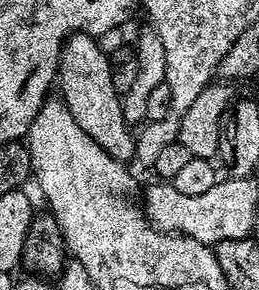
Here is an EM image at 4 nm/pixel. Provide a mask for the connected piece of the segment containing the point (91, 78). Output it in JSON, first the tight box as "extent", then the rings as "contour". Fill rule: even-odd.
{"extent":[57,33,135,163],"contour":[[[71,33],[62,47],[62,57],[58,61],[57,88],[62,88],[60,100],[72,111],[84,135],[92,135],[108,155],[126,163],[134,157],[135,134],[132,126],[124,119],[120,94],[112,83],[112,68],[107,53],[89,33]]]}

